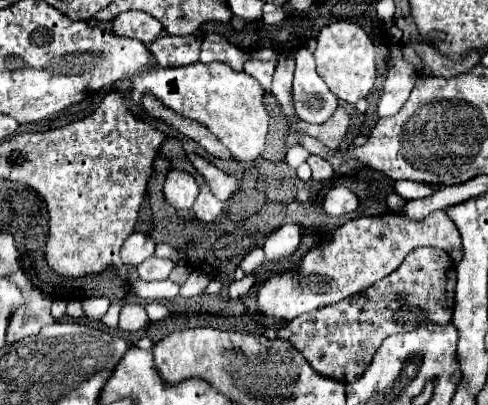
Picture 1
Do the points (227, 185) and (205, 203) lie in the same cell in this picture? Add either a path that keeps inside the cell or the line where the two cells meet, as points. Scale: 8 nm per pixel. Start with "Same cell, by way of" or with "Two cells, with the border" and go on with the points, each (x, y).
Two cells, with the border (202, 182), (205, 182), (208, 185), (208, 188), (210, 188), (211, 193), (218, 200), (221, 200), (223, 203), (225, 203)

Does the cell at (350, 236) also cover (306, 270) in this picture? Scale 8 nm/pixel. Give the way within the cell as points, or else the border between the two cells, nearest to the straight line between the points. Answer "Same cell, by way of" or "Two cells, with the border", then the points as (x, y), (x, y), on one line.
Same cell, by way of (351, 235), (347, 230), (336, 249), (331, 261)

